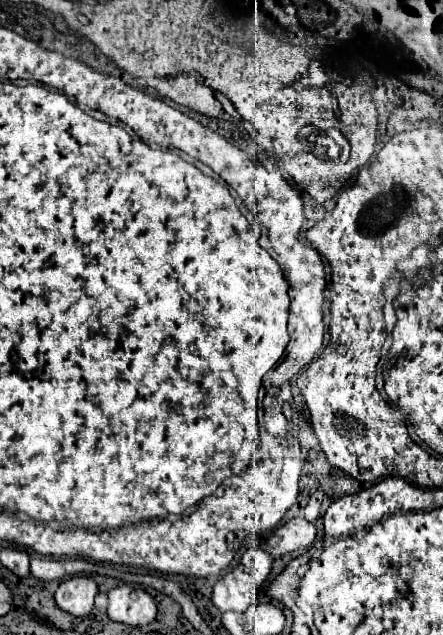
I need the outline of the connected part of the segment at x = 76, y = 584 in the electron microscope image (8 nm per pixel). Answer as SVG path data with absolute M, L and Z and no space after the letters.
M74 575L60 583L54 597L60 609L68 611L74 617L84 617L92 611L96 595L98 595L98 585L92 577Z

